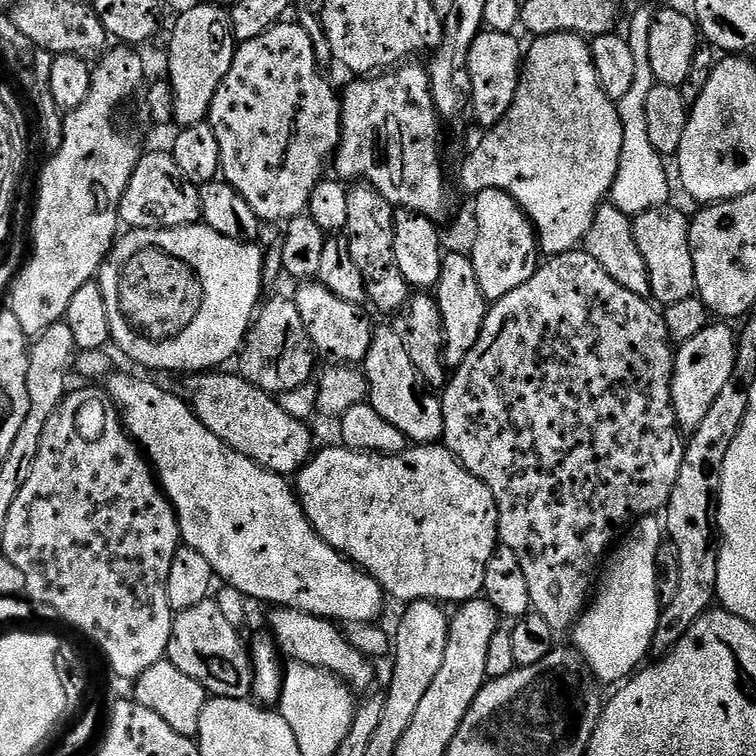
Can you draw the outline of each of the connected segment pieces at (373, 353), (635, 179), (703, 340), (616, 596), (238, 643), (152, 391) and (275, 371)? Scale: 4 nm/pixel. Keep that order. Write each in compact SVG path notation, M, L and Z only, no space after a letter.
M395 327L392 328L375 329L370 350L362 365L362 371L368 381L367 403L372 404L374 410L378 410L382 418L386 418L386 422L390 422L397 430L402 430L402 434L413 445L437 443L444 435L444 401L424 383L424 379L418 374L418 366L414 366L410 353L406 350L403 335Z
M640 12L630 20L630 30L626 39L634 53L636 84L630 88L630 94L618 101L620 121L622 122L622 154L616 180L612 183L611 203L626 215L633 218L651 208L662 208L669 203L668 195L672 192L672 184L668 181L668 172L664 169L665 157L654 150L650 143L650 133L646 127L646 100L650 98L650 90L654 77L650 68L650 32L654 24L653 13Z
M724 322L709 323L698 338L690 338L690 342L679 345L675 353L672 401L676 404L676 421L681 429L694 430L702 426L702 418L706 418L718 394L722 394L722 386L726 386L726 382L730 382L730 378L736 374L738 336L727 327L731 328Z
M659 515L641 516L631 531L627 533L627 536L628 541L624 545L621 543L611 553L612 565L609 566L608 573L606 573L607 568L603 573L603 576L605 575L604 581L602 581L602 576L598 587L595 589L594 599L589 603L574 629L576 651L580 652L584 661L588 663L588 668L593 677L604 686L612 683L615 685L617 682L629 679L645 663L645 661L643 662L644 655L653 651L652 640L656 636L662 611L660 591L656 585L656 563L658 562L660 545L666 540L665 525Z
M209 598L190 606L190 610L175 613L166 659L182 674L190 674L213 697L247 700L252 696L252 657L246 640L239 636L237 625L222 615L219 603Z
M119 371L107 377L106 391L108 395L111 396L116 407L122 410L124 427L127 428L133 440L140 445L144 455L147 456L148 463L152 465L152 470L156 473L156 478L159 480L161 488L164 489L165 496L167 496L172 504L172 508L175 510L176 517L178 518L181 541L183 541L187 547L198 550L198 554L202 554L202 558L206 558L206 562L210 562L213 573L215 573L219 579L220 576L224 579L223 583L227 585L227 587L238 590L241 596L247 598L249 601L261 600L262 603L268 604L267 606L293 608L294 610L305 612L311 616L320 616L323 620L339 622L344 626L349 624L371 624L381 619L379 616L384 612L384 600L386 601L383 583L381 583L377 577L375 580L375 578L368 573L371 571L365 570L359 563L353 562L338 550L334 550L312 529L312 523L308 520L308 515L304 513L304 507L300 505L300 497L295 487L293 487L285 477L280 476L277 472L271 472L262 466L258 466L250 458L238 454L238 450L226 446L222 442L222 438L218 438L218 434L210 431L210 429L197 418L195 412L192 410L191 403L189 403L183 395L180 395L181 397L175 396L174 393L167 392L164 388L159 388L152 380L143 380L140 376L127 376L124 372L118 372Z
M276 296L268 305L266 304L257 311L244 341L244 347L238 353L239 375L269 394L296 390L313 379L317 371L318 357L306 334L302 314L298 314L295 299L288 297L287 300L284 296Z

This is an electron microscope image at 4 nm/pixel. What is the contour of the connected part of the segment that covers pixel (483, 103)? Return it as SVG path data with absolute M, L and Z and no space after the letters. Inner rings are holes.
M482 31L469 54L467 73L473 82L471 111L476 111L476 120L485 124L485 129L495 128L496 123L512 109L516 91L520 89L522 75L522 48L517 37L510 32Z

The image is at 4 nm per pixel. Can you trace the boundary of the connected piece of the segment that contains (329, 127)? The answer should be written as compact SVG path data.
M288 23L275 24L266 34L237 47L230 74L222 78L206 121L218 137L223 179L250 202L250 210L262 222L287 222L305 215L314 190L325 175L324 167L329 167L340 145L341 97L320 77L310 34L299 23Z

